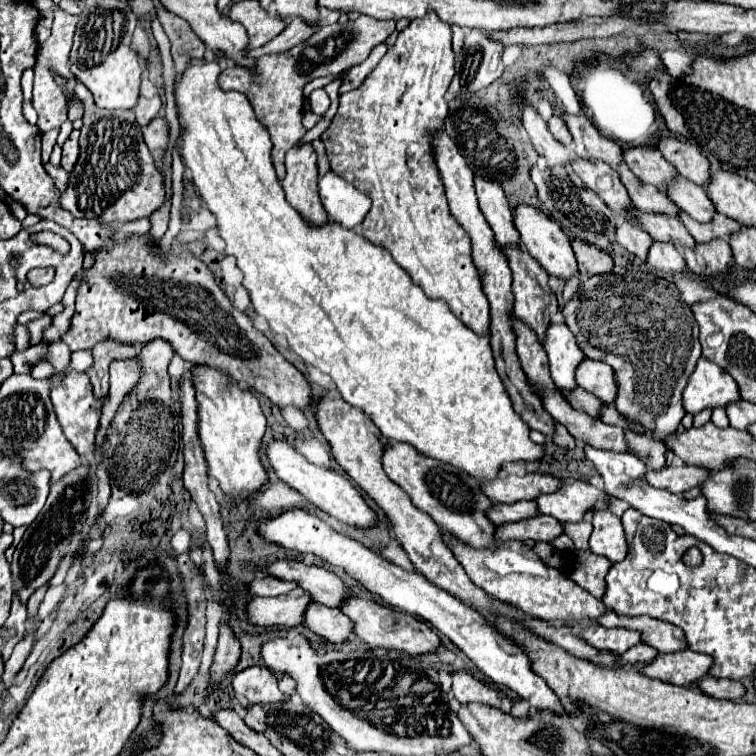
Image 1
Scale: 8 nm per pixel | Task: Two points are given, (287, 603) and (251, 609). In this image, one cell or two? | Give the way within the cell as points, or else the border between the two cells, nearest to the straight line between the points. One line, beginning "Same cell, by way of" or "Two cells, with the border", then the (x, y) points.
Same cell, by way of (269, 610)

